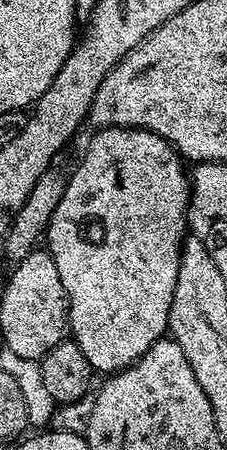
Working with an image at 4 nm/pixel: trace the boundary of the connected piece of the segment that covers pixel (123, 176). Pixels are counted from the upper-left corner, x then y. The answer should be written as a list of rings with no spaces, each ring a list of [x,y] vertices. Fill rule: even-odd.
[[[102,127],[96,132],[94,139],[90,138],[86,145],[86,153],[79,159],[78,167],[74,169],[73,175],[68,176],[65,192],[63,193],[63,201],[59,201],[59,205],[55,205],[55,213],[51,213],[51,221],[49,222],[49,230],[47,232],[47,250],[49,256],[55,261],[55,269],[59,269],[59,278],[63,280],[63,289],[65,296],[69,302],[69,325],[68,330],[71,332],[73,342],[79,345],[79,349],[83,349],[83,357],[87,357],[87,361],[93,366],[94,372],[116,373],[125,367],[130,367],[139,357],[143,357],[143,353],[147,353],[147,349],[151,349],[151,345],[155,345],[155,341],[159,341],[168,332],[169,329],[169,310],[171,309],[171,301],[175,297],[175,283],[179,277],[179,267],[181,265],[181,245],[187,238],[187,230],[185,231],[185,214],[191,211],[191,175],[187,170],[186,164],[183,162],[181,154],[172,147],[167,140],[159,137],[150,131],[144,131],[138,127]]]

